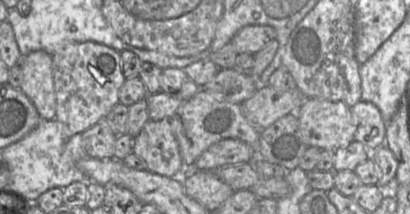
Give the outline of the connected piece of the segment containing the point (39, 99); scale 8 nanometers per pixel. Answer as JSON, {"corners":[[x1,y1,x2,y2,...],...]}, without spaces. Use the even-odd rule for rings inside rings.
{"corners":[[37,50,21,58,19,65,22,71,20,90,34,104,42,120,52,120,56,114,56,97,52,72,52,56,46,51]]}

